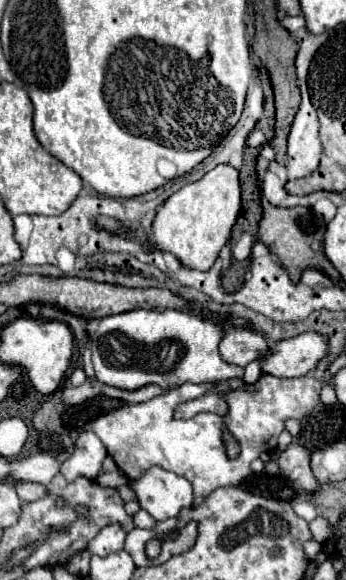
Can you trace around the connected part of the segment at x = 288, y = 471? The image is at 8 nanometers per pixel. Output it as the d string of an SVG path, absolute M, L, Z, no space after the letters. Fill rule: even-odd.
M292 442L280 456L278 456L280 474L292 483L297 483L301 491L310 494L316 490L316 478L310 470L310 452L300 446L298 442Z

